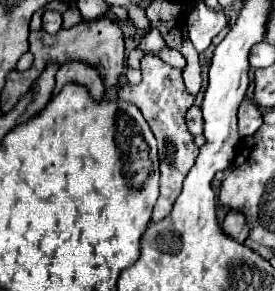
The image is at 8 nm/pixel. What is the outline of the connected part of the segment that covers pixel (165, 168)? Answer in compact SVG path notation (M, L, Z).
M144 55L142 57L142 81L138 85L124 85L118 89L118 97L132 101L148 121L156 141L158 141L158 155L160 155L160 197L154 205L152 221L162 219L170 213L176 197L180 195L182 181L190 167L194 165L194 159L198 155L198 147L192 141L190 131L186 129L184 115L188 107L194 103L194 95L190 95L184 87L182 71L164 63L156 55Z

